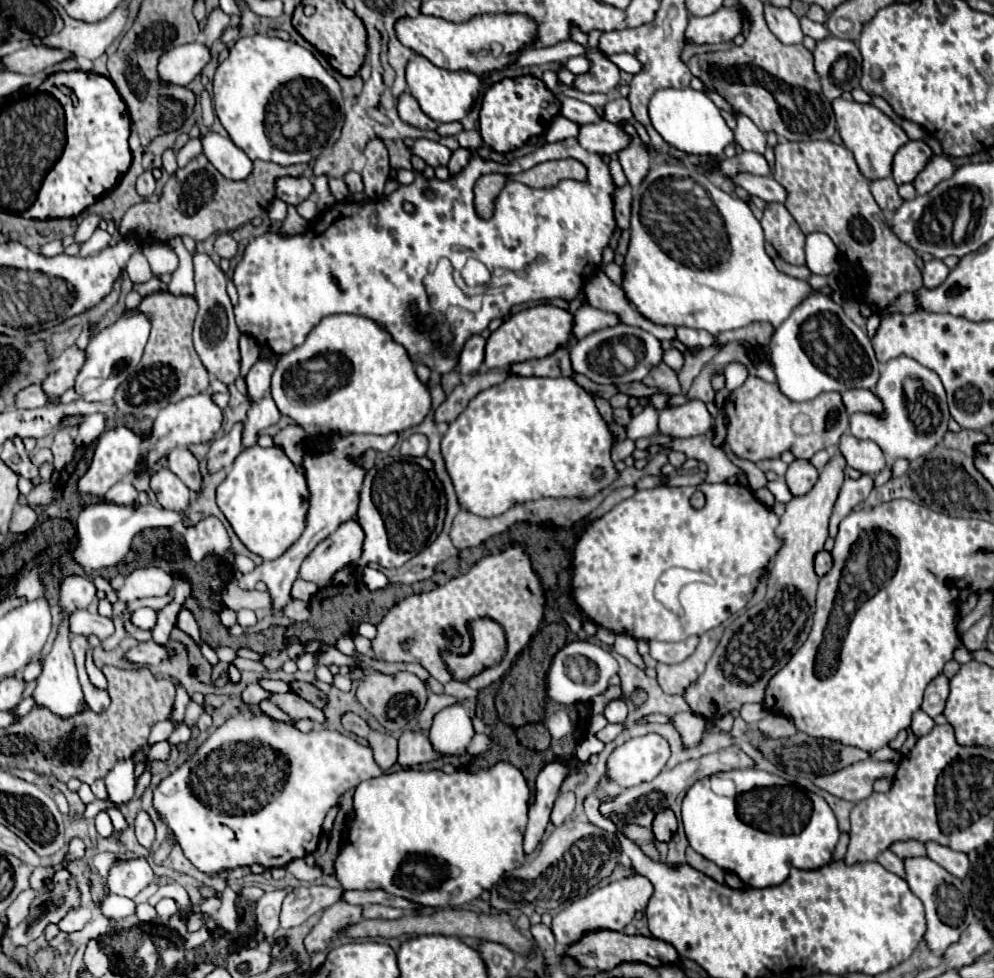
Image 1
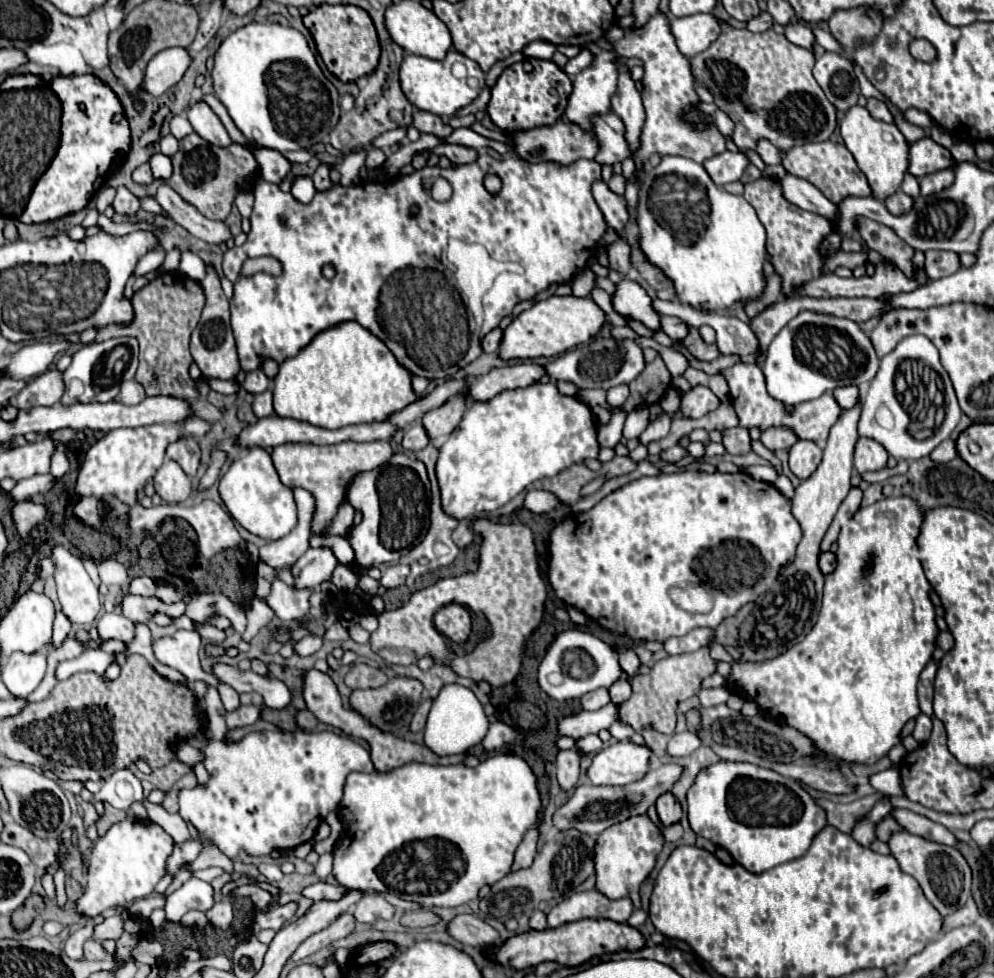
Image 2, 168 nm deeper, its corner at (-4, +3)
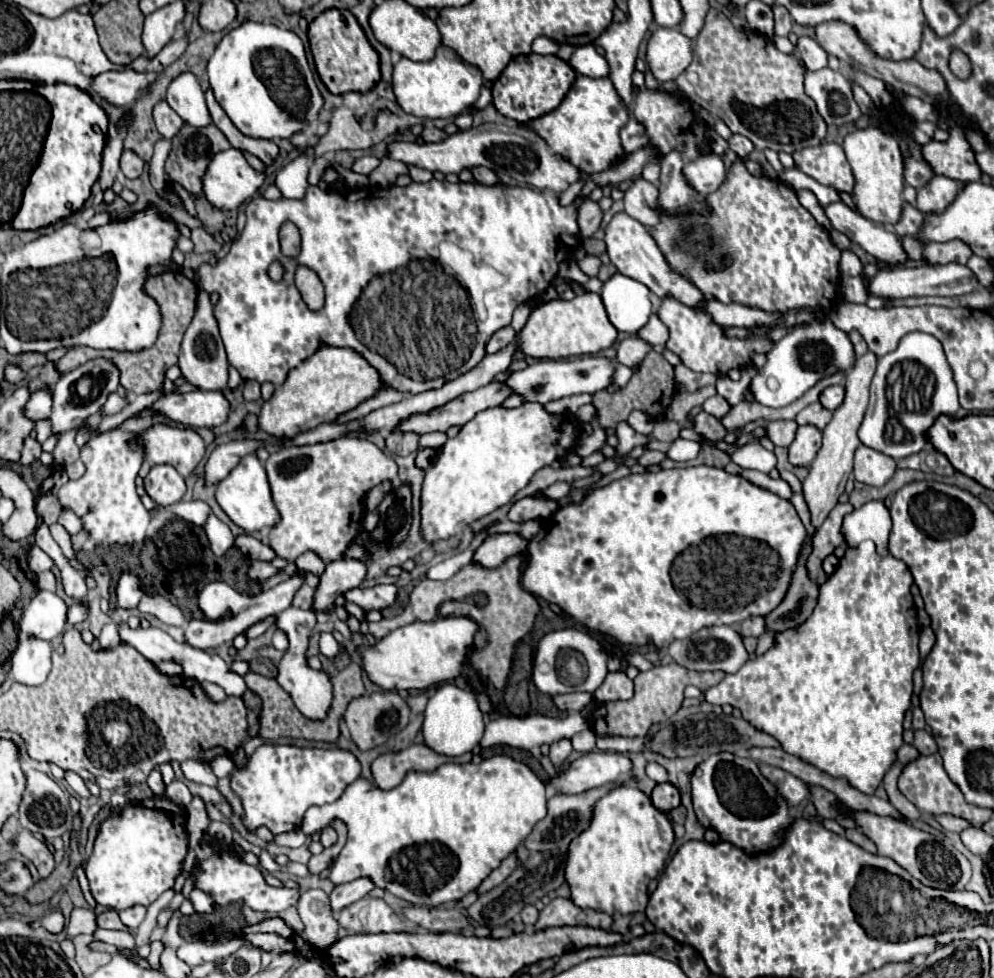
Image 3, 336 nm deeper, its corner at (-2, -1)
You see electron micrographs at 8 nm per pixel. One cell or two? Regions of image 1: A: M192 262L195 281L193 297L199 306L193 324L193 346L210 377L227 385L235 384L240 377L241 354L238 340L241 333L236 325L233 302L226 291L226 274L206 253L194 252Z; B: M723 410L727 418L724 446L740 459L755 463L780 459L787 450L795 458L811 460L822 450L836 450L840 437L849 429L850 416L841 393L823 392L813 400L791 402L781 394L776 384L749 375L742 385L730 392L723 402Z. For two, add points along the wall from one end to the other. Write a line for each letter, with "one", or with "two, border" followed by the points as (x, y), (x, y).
A: one
B: one

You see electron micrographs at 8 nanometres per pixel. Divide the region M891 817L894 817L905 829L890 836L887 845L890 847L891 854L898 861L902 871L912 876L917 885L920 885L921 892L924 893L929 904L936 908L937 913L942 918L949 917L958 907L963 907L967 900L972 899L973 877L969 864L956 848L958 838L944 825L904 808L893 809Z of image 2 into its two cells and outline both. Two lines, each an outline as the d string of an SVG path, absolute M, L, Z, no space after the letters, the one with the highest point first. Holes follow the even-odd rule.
M897 807L893 809L891 817L894 817L912 835L917 835L917 837L922 837L927 841L948 845L952 848L956 848L956 845L958 845L959 840L952 831L927 817Z
M906 830L891 835L887 845L902 871L916 880L929 904L936 908L942 918L949 917L958 907L963 907L967 900L972 899L971 870L957 848L924 840Z

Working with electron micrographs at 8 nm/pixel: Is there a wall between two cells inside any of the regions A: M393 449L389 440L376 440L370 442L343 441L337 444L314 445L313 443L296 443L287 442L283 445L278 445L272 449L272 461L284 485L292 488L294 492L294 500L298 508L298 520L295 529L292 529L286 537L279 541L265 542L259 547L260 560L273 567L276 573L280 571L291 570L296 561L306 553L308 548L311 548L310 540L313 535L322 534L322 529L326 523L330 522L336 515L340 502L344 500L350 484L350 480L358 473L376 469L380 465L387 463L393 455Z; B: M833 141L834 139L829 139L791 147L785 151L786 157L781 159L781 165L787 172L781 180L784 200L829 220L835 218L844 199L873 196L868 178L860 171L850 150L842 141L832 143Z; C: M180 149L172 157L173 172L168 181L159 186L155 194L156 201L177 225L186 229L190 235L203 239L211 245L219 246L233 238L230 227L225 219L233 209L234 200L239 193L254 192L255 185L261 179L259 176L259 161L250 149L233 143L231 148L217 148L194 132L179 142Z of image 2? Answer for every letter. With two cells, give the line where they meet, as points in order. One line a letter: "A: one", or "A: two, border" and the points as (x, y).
A: two, border (292, 489), (294, 487), (302, 487), (313, 494), (315, 512), (311, 531), (314, 534)
B: two, border (787, 174), (808, 180), (838, 208)
C: two, border (167, 181), (167, 184), (183, 200), (202, 214), (211, 219), (224, 221)

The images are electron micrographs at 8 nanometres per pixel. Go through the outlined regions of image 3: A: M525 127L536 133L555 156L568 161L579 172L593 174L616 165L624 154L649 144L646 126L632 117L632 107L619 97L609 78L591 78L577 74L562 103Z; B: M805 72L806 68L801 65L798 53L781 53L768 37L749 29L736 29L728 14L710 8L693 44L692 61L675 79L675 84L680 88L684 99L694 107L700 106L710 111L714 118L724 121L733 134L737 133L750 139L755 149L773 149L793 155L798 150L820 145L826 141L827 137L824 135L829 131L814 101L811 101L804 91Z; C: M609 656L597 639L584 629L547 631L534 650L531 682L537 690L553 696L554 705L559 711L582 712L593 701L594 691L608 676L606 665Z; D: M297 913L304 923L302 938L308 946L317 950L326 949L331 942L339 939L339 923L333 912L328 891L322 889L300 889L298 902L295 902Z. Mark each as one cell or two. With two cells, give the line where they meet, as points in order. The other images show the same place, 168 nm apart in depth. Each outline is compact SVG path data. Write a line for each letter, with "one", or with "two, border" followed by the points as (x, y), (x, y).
A: two, border (632, 117), (619, 132), (621, 147), (625, 153)
B: one
C: two, border (593, 693), (575, 691), (555, 694), (553, 696)
D: one

